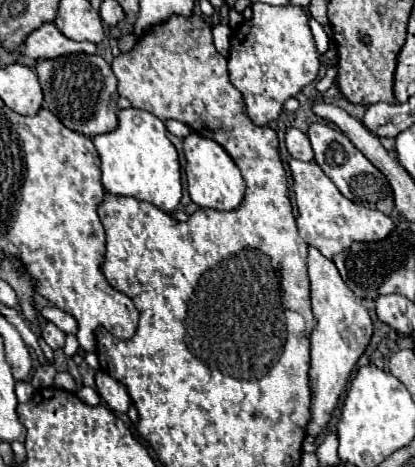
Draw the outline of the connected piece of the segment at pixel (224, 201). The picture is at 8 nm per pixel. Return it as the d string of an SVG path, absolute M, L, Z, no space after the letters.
M189 134L183 144L185 152L185 174L187 174L187 186L191 200L201 208L213 208L213 210L235 210L245 196L245 180L233 162L233 158L225 152L225 148L217 142L209 142L211 138Z

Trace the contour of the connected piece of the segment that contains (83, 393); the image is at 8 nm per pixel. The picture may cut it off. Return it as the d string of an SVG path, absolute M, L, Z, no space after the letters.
M87 386L77 392L77 398L81 398L81 402L85 402L87 406L97 406L101 402L99 394L93 388L87 388Z

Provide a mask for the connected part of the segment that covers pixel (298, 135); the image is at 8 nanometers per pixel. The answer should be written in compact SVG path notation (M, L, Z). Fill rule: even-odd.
M289 128L287 134L285 134L285 146L289 150L289 154L297 160L313 160L313 150L311 150L311 144L309 144L309 138L297 130L297 128Z

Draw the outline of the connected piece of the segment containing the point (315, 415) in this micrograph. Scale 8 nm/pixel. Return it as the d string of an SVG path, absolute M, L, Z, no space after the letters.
M309 246L307 268L317 326L311 334L311 420L305 428L305 434L319 436L331 422L333 410L339 404L339 396L343 394L359 356L365 352L371 340L373 324L367 308L343 282L333 260L325 258L315 246Z

